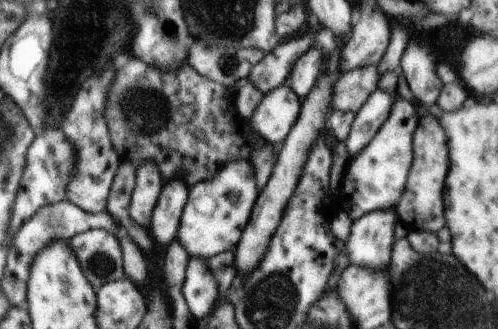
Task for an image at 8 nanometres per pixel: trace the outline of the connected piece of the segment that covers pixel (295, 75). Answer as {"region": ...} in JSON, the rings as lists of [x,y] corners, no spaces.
{"region":[[[309,48],[297,60],[297,66],[293,68],[293,72],[290,72],[291,78],[289,78],[288,84],[291,84],[293,92],[301,100],[311,92],[311,88],[315,86],[315,80],[321,74],[321,58],[323,58],[323,54],[319,48]]]}

